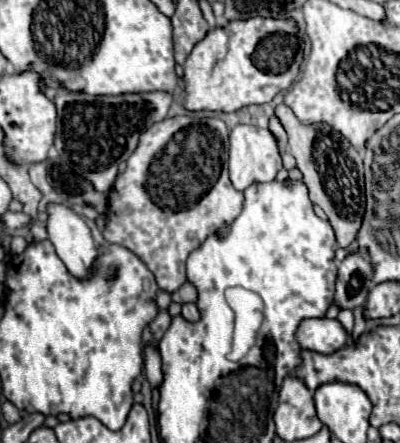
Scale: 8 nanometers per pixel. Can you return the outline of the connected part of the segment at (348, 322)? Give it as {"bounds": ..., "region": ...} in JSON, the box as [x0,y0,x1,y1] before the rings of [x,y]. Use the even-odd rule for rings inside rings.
{"bounds":[337,309,354,344],"region":[[[341,309],[339,311],[337,319],[341,322],[343,327],[346,330],[346,333],[348,335],[348,341],[347,344],[351,344],[353,342],[352,339],[352,331],[354,327],[354,315],[351,310],[347,309]]]}

